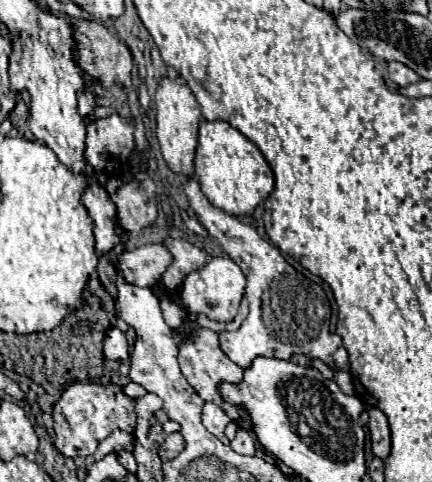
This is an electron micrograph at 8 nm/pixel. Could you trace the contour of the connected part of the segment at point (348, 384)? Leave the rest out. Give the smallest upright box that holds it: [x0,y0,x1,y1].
[334,369,354,395]

